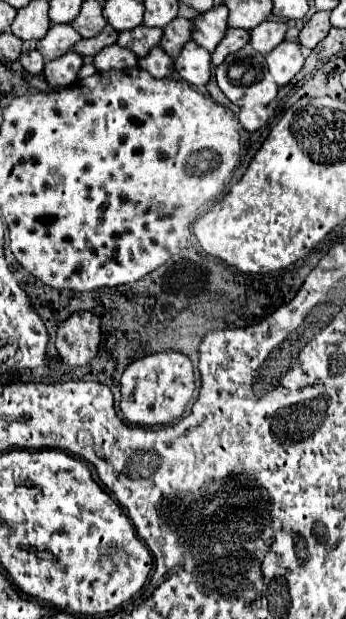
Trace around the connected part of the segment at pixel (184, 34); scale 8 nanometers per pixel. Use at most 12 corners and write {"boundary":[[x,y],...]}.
{"boundary":[[176,17],[160,47],[174,59],[190,41],[190,21]]}

